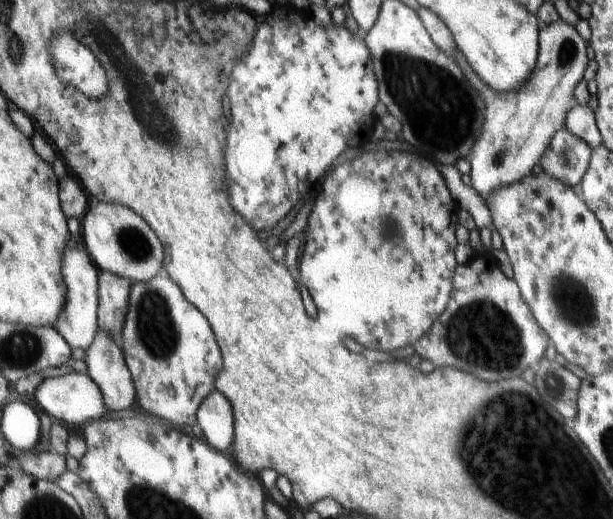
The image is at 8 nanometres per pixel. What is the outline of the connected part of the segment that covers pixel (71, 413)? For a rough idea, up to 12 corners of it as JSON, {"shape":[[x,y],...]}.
{"shape":[[80,372],[44,379],[34,395],[56,422],[88,424],[108,414]]}

